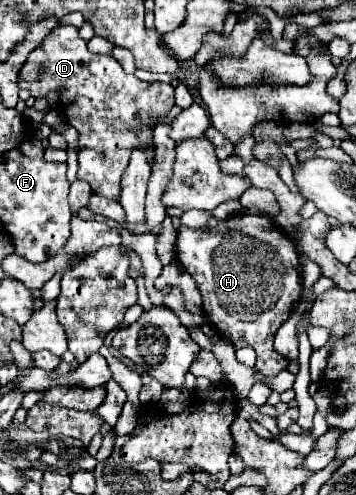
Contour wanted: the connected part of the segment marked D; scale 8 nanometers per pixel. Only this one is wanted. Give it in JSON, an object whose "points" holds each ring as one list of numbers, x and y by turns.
{"points":[[73,26,55,28,49,38,29,54,19,74,19,88,29,90,33,98,45,98,51,92,59,94,67,124,79,132,77,178,89,182,93,192,109,200,119,198,121,176,135,148,139,124,153,122,175,104,171,84,143,82,135,74,127,74,115,58,93,54]]}

